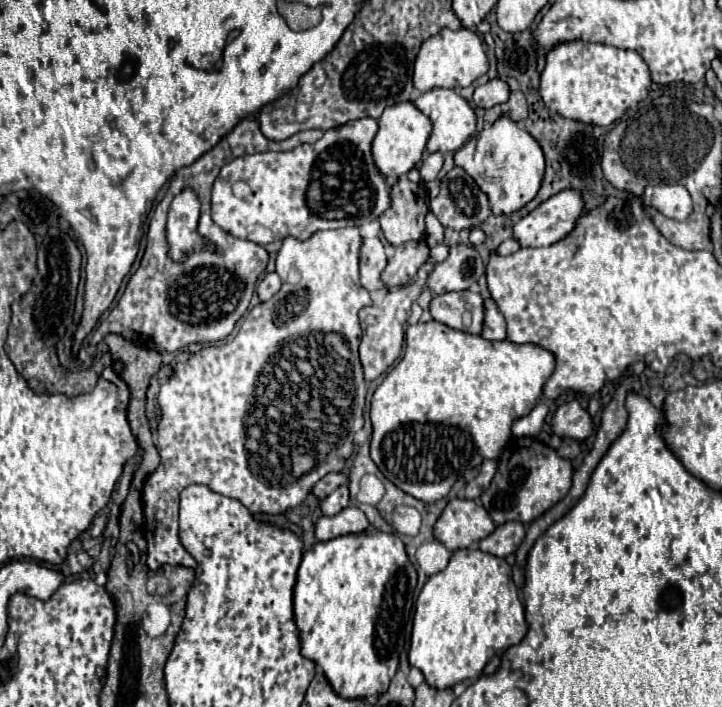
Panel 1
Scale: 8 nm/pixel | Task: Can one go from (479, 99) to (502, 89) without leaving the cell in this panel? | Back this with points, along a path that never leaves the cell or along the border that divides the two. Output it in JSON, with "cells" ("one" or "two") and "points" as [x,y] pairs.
{"cells":"one","points":[[477,96]]}

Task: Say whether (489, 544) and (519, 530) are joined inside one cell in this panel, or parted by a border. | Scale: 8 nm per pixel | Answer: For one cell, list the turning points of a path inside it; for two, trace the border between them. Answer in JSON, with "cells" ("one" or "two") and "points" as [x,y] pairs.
{"cells":"one","points":[[490,542],[512,526]]}

